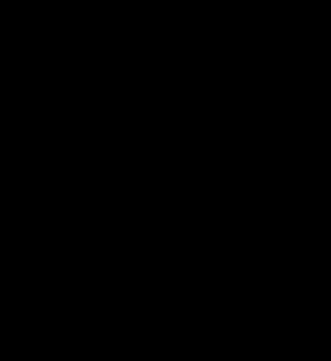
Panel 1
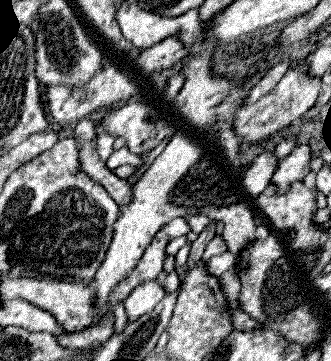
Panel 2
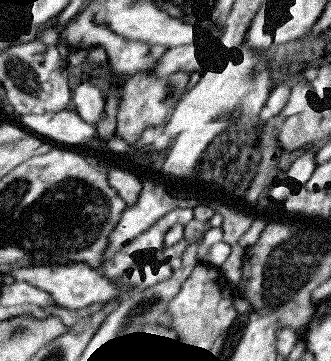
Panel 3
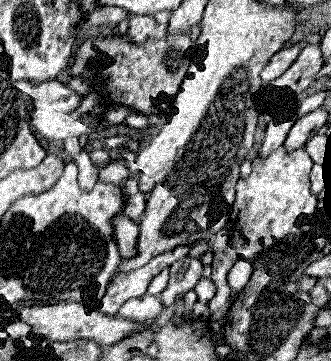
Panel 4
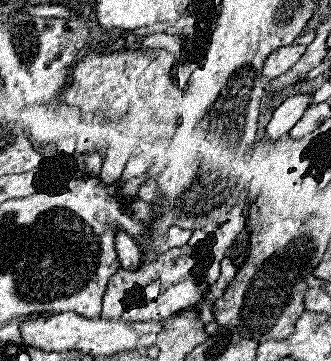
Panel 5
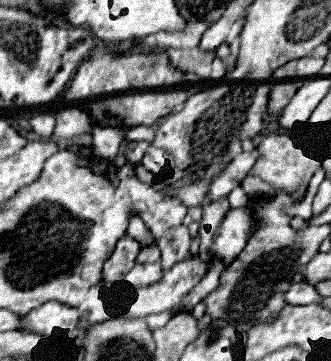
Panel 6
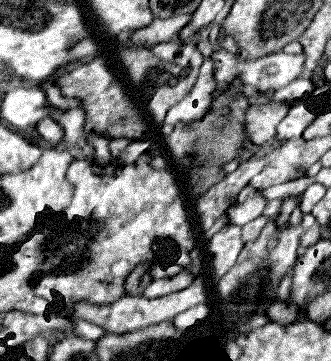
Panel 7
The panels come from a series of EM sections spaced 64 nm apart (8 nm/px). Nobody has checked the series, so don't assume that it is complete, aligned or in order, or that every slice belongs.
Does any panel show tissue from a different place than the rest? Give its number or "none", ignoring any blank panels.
none

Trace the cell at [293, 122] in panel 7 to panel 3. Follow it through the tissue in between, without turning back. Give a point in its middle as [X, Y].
[300, 173]

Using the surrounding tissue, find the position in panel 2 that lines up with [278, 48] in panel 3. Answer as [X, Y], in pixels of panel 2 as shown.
[284, 22]

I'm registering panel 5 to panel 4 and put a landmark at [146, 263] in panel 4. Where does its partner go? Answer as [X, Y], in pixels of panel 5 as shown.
[144, 266]

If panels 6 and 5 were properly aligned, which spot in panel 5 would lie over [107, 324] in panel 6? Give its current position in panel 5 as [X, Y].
[109, 358]

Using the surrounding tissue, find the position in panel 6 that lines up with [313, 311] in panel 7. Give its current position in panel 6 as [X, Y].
[319, 293]

